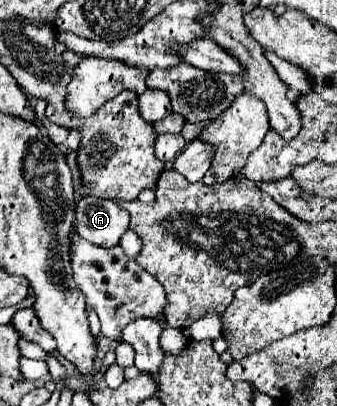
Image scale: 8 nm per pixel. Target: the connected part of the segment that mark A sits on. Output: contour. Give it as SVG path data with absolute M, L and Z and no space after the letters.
M84 196L76 206L76 228L82 238L96 246L116 246L128 224L130 214L112 200Z

